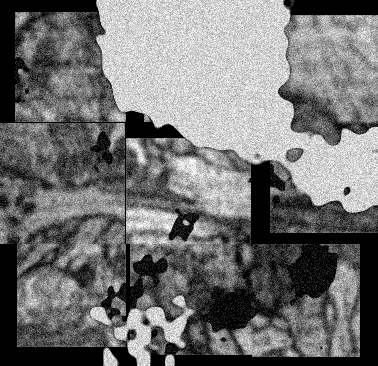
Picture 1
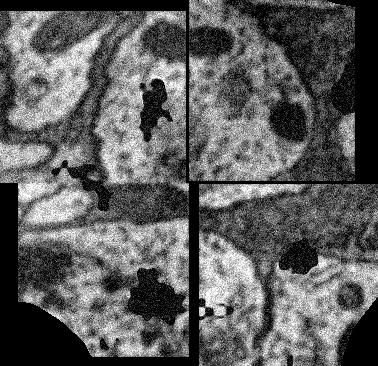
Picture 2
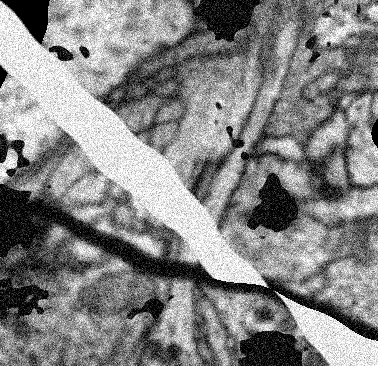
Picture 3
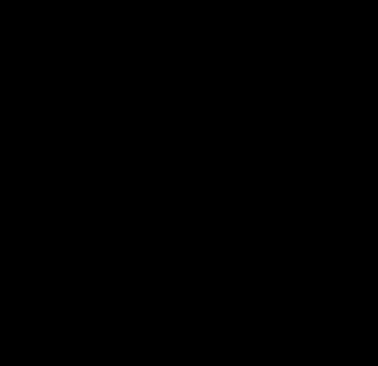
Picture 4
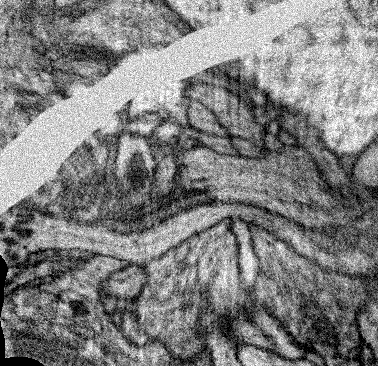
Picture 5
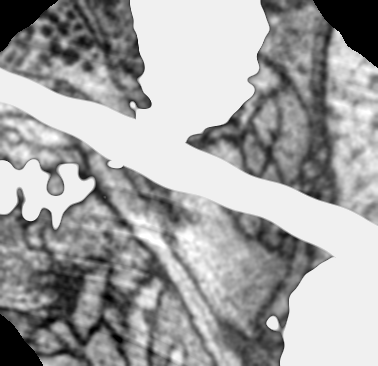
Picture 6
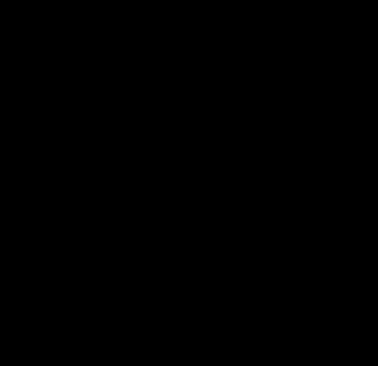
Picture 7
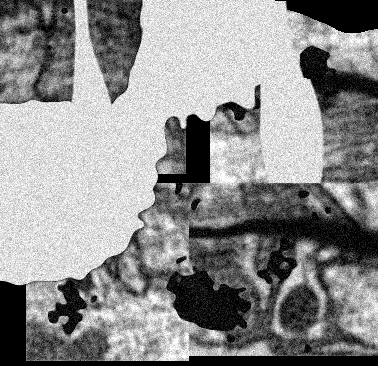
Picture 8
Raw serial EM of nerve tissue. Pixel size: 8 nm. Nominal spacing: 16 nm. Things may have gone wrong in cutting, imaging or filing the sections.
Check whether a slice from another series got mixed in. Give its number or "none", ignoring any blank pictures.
2

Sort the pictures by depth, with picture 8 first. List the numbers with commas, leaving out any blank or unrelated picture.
8, 1, 5, 3, 6

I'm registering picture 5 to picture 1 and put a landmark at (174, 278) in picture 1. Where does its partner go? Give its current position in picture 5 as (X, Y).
(184, 320)

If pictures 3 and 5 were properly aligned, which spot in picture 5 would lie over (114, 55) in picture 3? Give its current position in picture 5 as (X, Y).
(309, 87)

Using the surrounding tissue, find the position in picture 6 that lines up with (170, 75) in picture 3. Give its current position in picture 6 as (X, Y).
(284, 247)

